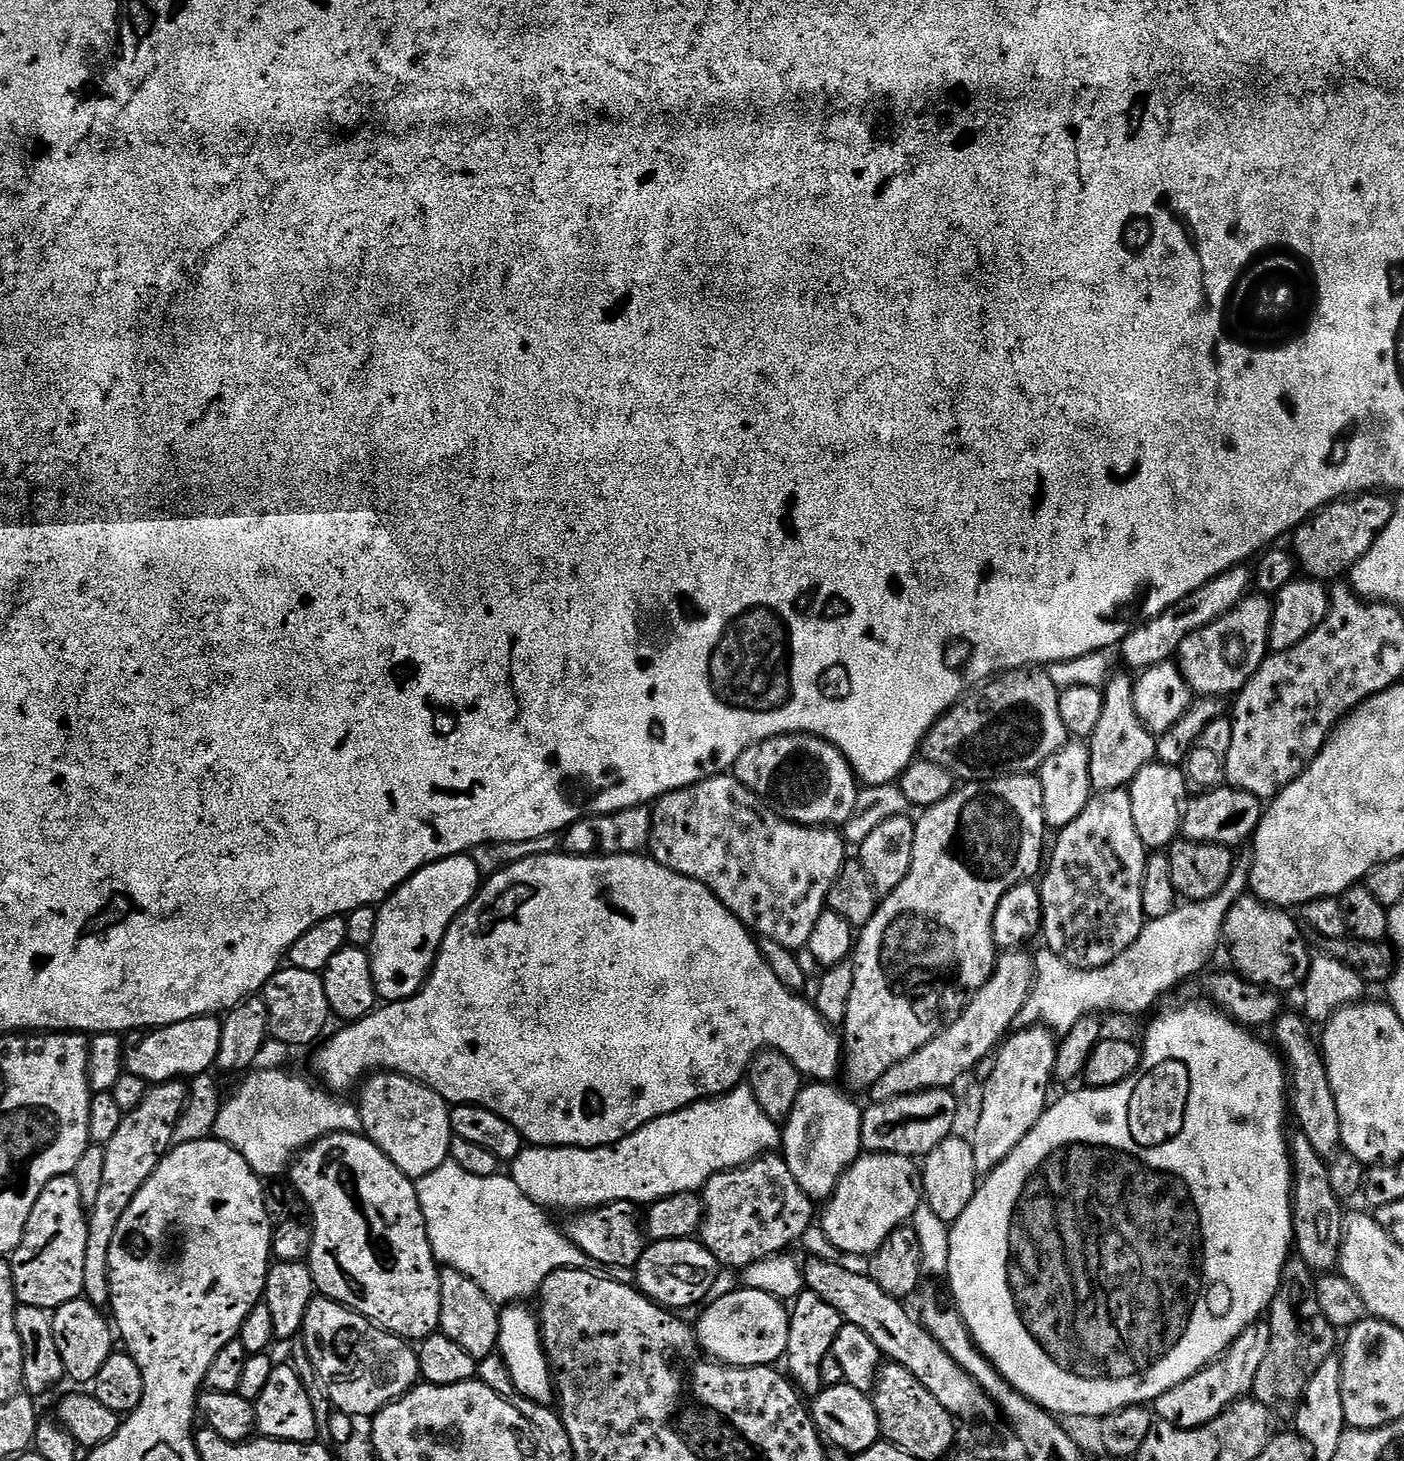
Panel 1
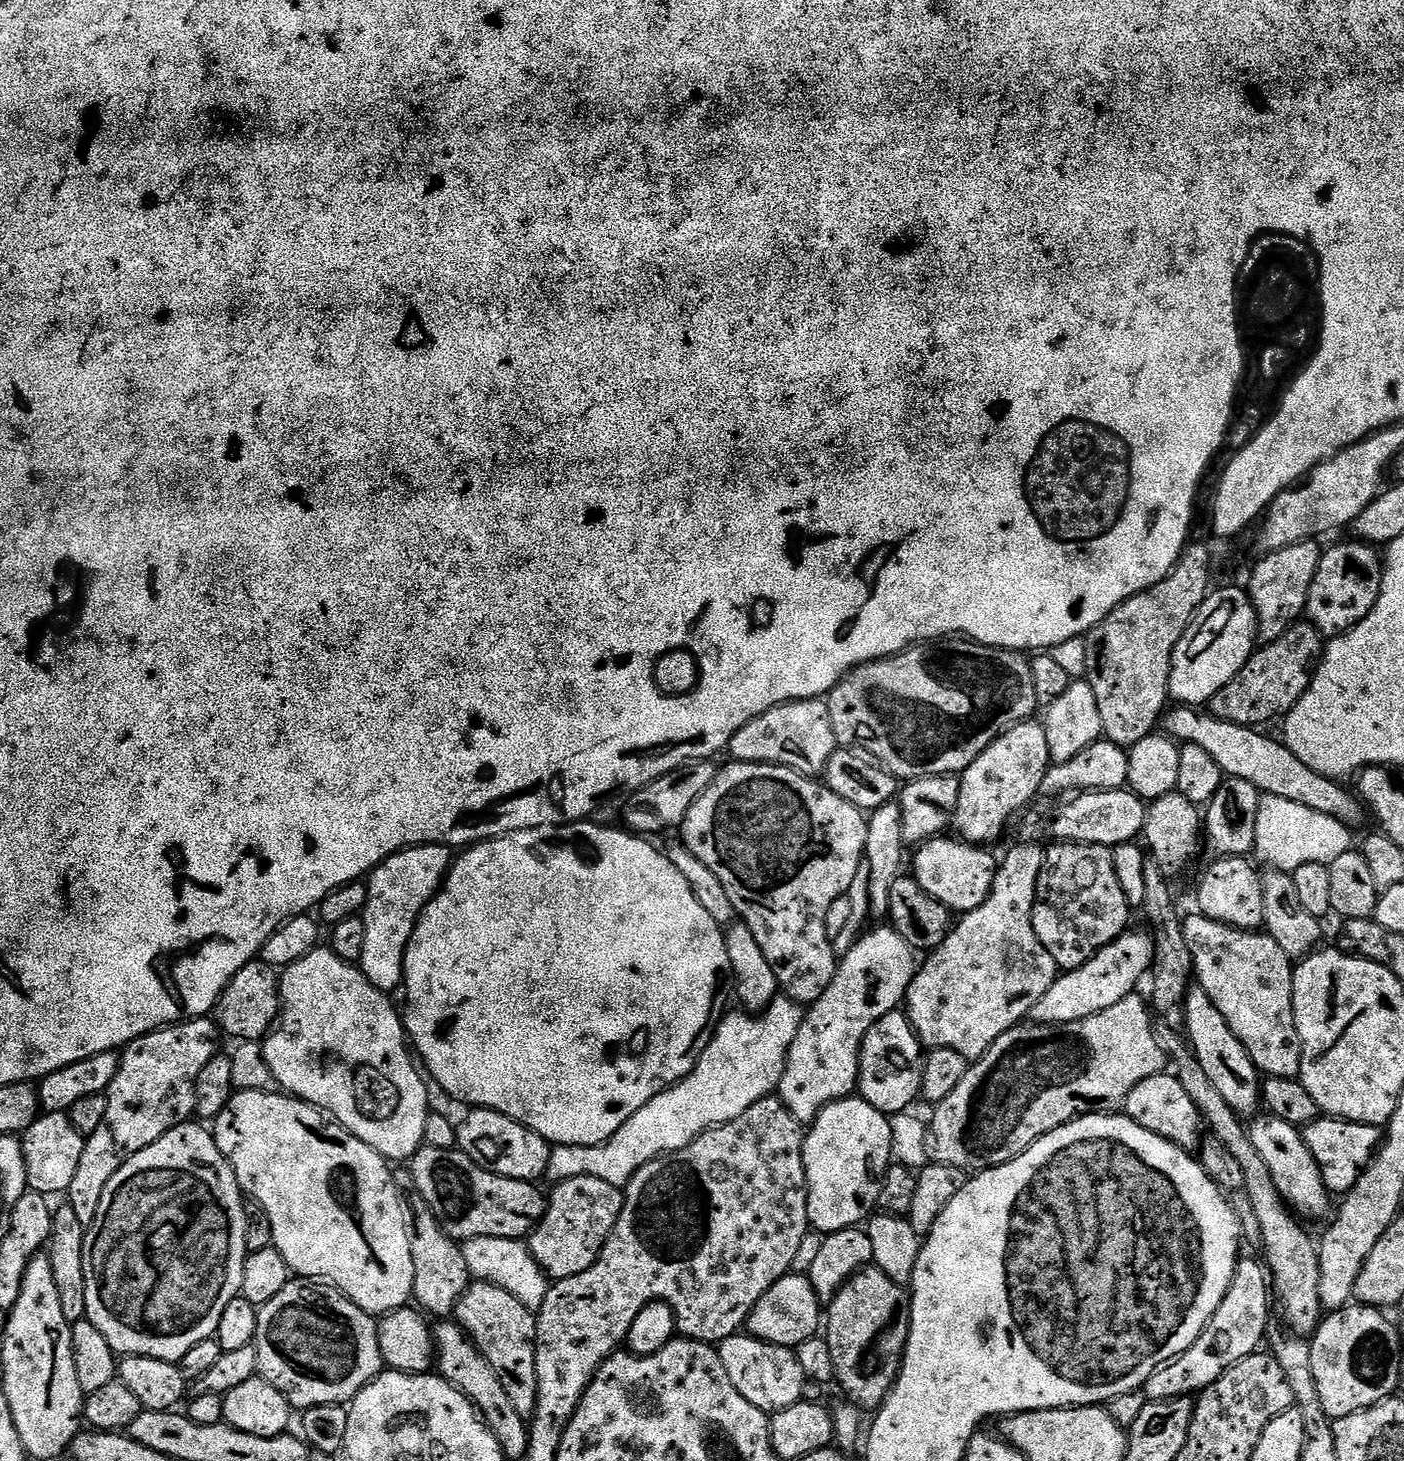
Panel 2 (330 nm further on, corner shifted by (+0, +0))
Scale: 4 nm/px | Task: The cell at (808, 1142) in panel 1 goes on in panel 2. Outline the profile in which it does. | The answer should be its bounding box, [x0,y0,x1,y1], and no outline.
[780,926,917,1125]

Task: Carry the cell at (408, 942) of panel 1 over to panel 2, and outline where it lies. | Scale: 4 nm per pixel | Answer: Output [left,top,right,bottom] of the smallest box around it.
[358,844,454,993]

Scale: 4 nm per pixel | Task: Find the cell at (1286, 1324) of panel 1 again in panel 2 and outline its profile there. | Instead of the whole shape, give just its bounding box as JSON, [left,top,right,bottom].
[1158,1027,1322,1337]

